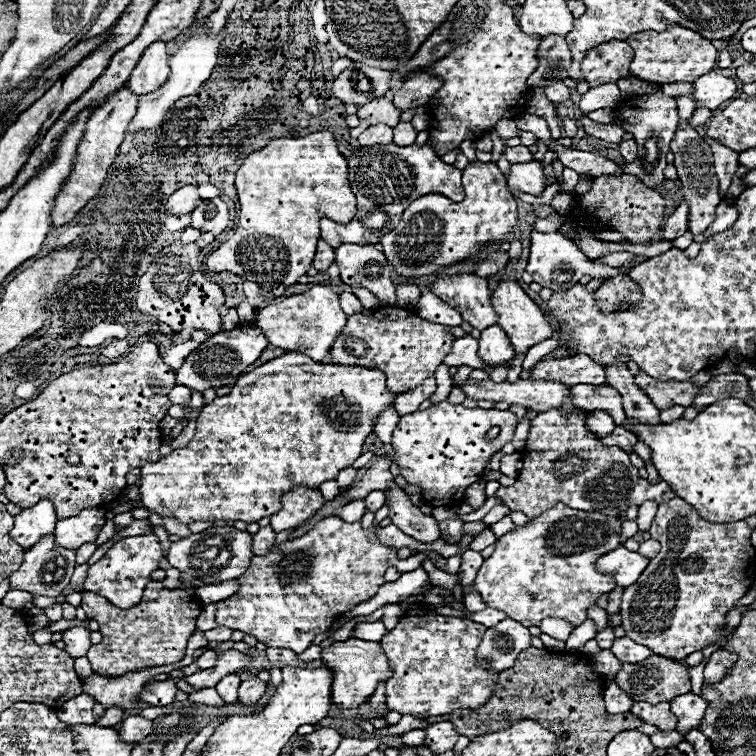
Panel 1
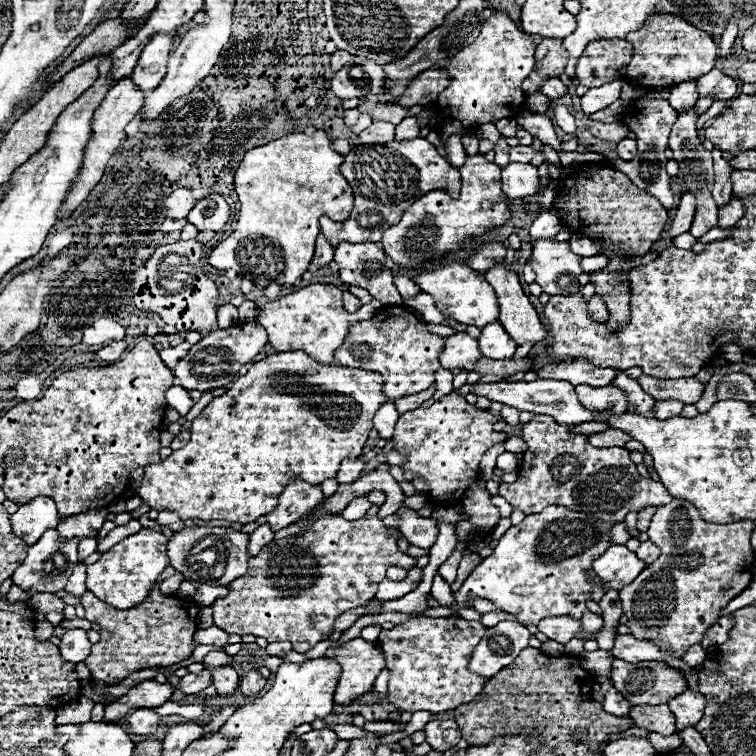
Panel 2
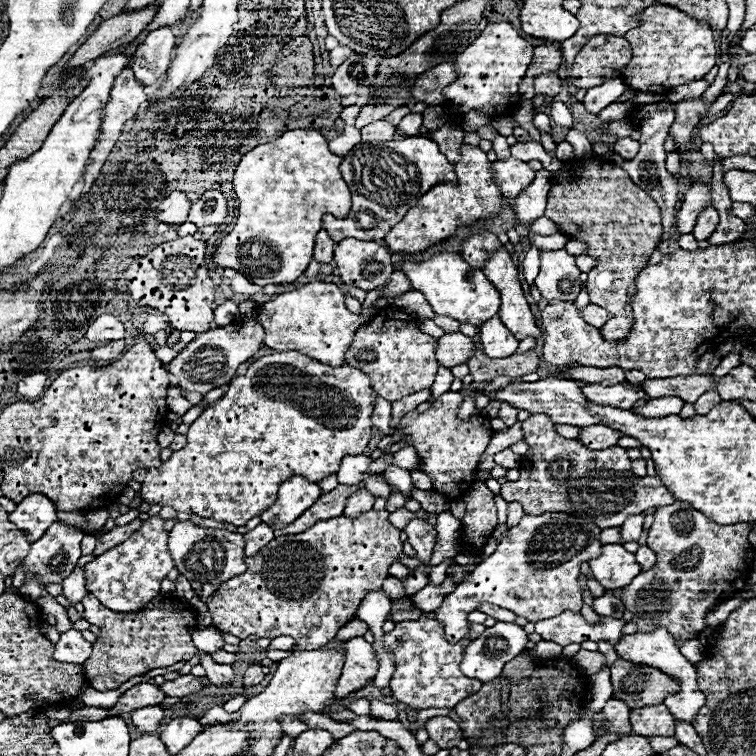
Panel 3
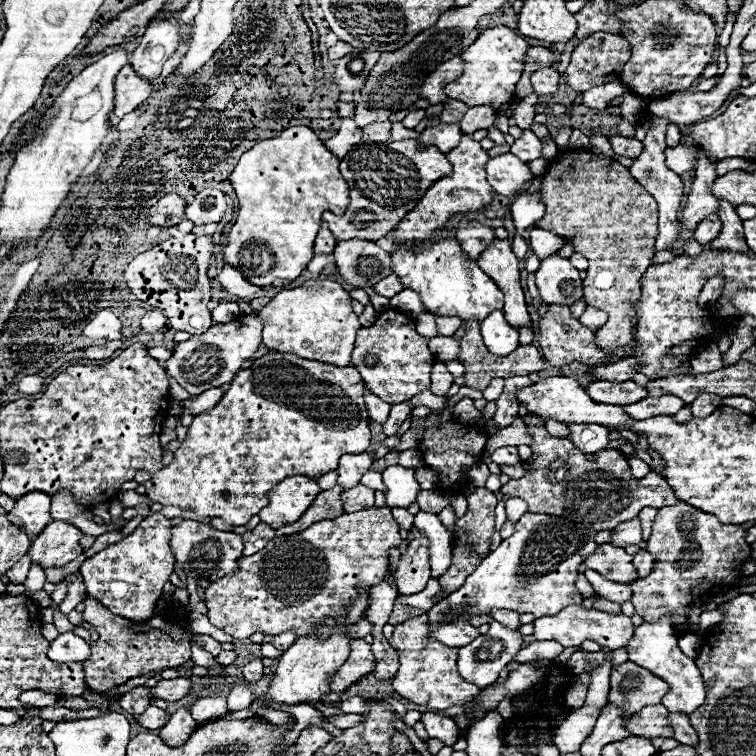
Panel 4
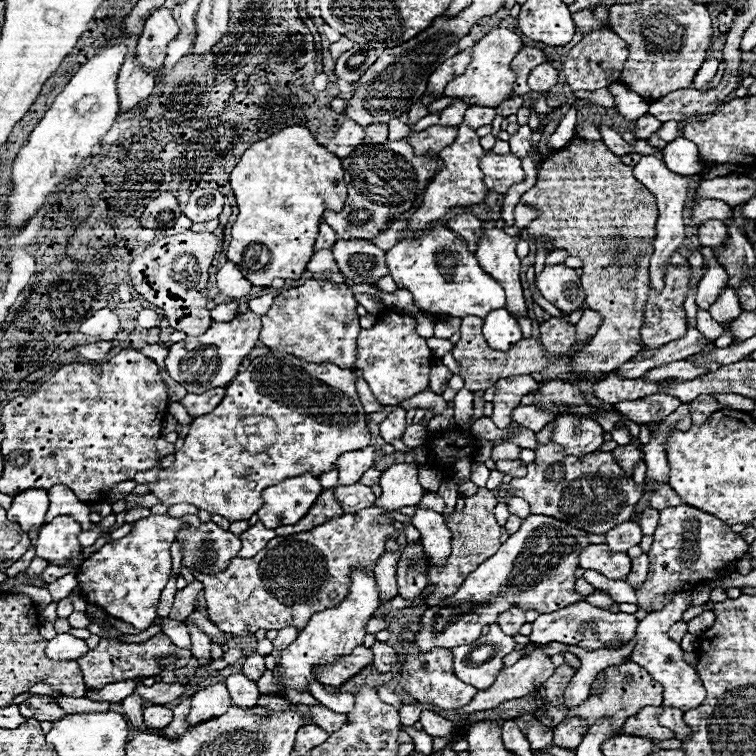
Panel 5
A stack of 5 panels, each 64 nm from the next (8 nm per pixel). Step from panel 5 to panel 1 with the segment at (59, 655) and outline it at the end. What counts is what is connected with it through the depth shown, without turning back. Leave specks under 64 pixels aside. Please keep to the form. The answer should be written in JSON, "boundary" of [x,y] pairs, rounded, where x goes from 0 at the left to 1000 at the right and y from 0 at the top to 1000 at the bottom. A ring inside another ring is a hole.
{"boundary":[[[101,828],[101,831],[93,831],[85,836],[85,862],[95,870],[108,870],[114,868],[114,862],[119,860],[119,836],[108,828]]]}

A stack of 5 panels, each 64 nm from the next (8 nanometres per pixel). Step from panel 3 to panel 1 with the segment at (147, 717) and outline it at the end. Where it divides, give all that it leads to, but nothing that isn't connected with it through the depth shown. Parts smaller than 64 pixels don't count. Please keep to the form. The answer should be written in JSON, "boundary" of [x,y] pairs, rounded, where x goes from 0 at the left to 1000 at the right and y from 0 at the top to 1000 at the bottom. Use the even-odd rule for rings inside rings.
{"boundary":[[[177,944],[177,947],[169,947],[167,952],[161,952],[159,968],[161,968],[161,979],[172,979],[172,984],[180,984],[188,976],[193,976],[196,971],[201,971],[204,963],[206,963],[204,952],[196,952],[185,944]]]}

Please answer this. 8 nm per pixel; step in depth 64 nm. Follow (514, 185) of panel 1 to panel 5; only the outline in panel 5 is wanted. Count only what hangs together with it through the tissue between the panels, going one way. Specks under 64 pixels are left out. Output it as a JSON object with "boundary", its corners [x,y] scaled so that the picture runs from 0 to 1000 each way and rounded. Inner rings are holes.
{"boundary":[[[651,198],[640,201],[635,212],[635,222],[640,228],[643,249],[667,257],[677,243],[693,238],[693,225],[688,220],[688,209],[680,204],[656,204]]]}

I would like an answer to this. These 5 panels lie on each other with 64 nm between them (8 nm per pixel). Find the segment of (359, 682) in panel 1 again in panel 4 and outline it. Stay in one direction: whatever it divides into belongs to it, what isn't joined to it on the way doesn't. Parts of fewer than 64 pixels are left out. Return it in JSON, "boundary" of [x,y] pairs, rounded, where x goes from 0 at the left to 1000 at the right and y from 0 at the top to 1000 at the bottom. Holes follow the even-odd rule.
{"boundary":[[[466,847],[466,862],[460,873],[447,884],[447,889],[437,899],[439,915],[444,918],[455,915],[460,907],[474,902],[479,894],[495,889],[495,881],[497,881],[497,873],[489,860],[489,852],[484,852],[481,847]]]}

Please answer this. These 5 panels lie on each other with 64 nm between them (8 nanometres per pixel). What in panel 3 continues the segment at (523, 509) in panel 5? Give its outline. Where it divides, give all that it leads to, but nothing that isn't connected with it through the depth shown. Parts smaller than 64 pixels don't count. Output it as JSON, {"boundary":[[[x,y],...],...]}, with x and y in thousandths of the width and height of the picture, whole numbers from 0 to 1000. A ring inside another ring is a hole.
{"boundary":[[[675,664],[672,667],[672,696],[677,698],[680,693],[685,693],[685,688],[693,683],[693,675],[690,675],[690,667],[688,664]]]}

